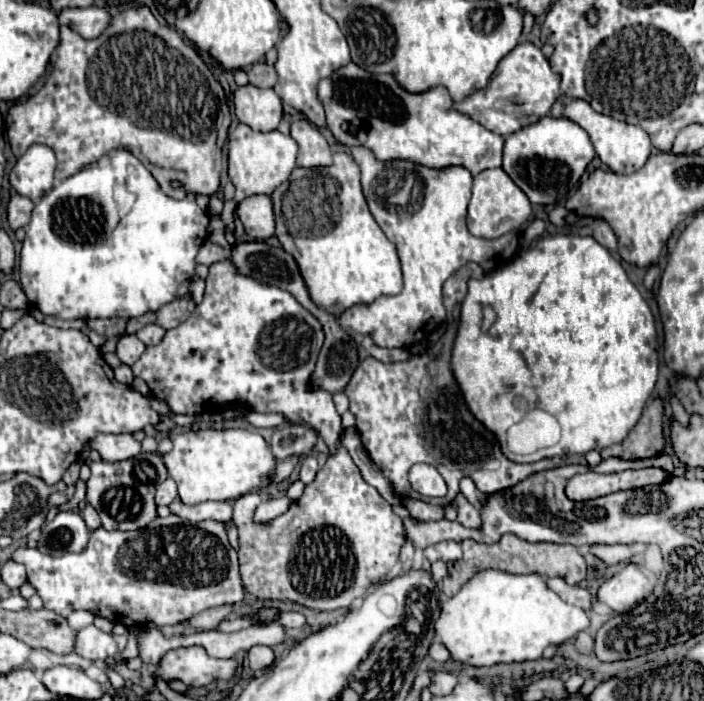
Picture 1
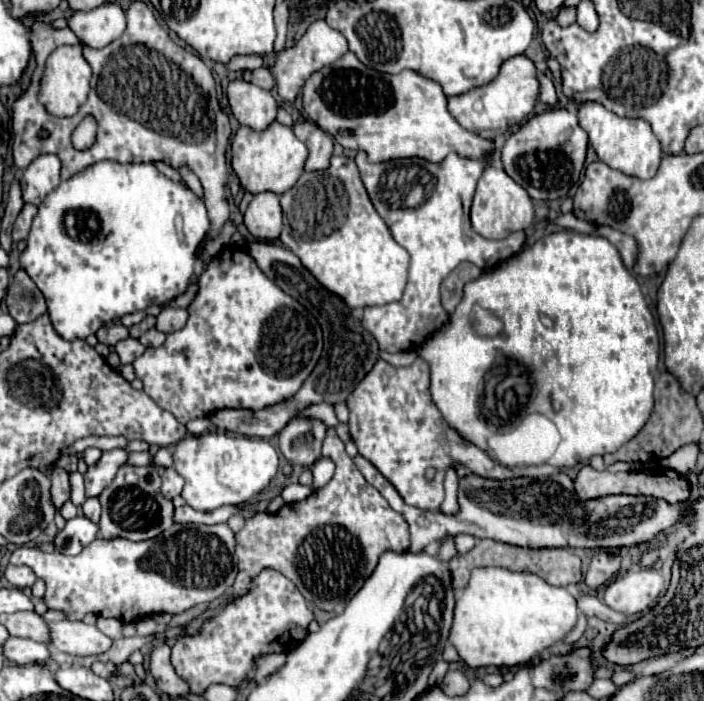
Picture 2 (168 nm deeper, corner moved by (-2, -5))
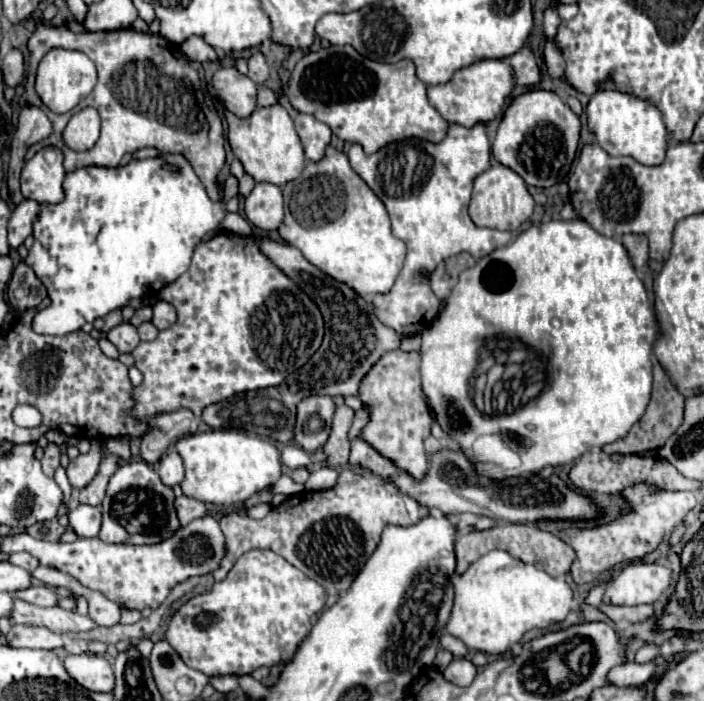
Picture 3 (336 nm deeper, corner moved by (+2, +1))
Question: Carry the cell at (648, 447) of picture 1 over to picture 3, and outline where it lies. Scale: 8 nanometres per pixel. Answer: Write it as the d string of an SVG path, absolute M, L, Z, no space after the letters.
M662 365L654 367L654 387L652 387L652 399L650 405L644 413L644 417L630 429L630 433L624 439L618 439L612 445L606 445L602 451L604 453L640 453L640 451L652 451L652 449L660 449L670 435L674 435L674 431L682 425L684 421L684 395L672 385L668 373L662 369Z

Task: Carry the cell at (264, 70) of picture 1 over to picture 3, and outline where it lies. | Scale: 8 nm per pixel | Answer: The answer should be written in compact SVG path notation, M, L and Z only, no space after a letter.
M256 53L248 59L248 77L256 83L256 85L262 85L270 75L270 69L266 65L266 59L262 53Z

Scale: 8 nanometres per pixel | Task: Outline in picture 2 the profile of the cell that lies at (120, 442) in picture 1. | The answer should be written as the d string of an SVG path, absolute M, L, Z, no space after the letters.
M112 449L112 451L104 451L102 457L96 461L96 465L88 467L86 475L84 475L84 483L86 483L86 497L96 497L100 495L116 477L118 467L122 467L126 463L128 453L124 449Z

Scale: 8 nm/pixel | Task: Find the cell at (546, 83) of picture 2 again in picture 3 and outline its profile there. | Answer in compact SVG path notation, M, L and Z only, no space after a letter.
M530 41L518 53L514 53L508 61L514 67L514 77L516 77L518 85L532 87L532 85L540 83L540 69L536 65L536 57L532 53Z

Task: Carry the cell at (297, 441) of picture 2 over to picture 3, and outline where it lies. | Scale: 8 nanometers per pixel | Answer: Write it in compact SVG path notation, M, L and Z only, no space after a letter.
M306 397L298 405L296 427L294 427L294 443L308 453L314 453L330 435L332 413L336 405L332 397Z

